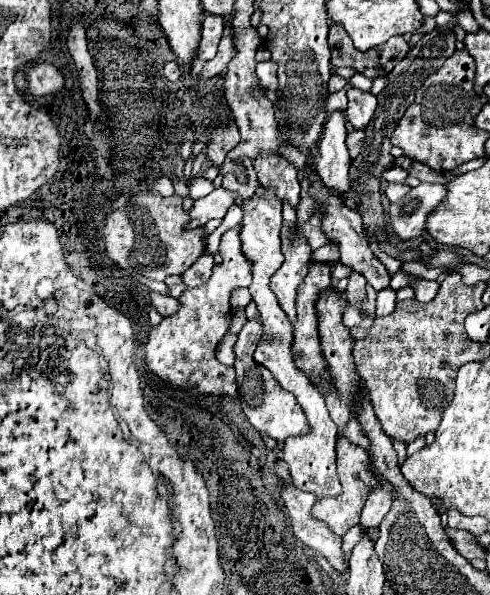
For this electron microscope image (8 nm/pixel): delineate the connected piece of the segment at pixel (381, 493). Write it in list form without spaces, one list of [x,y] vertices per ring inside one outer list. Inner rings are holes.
[[[380,482],[378,488],[366,500],[360,526],[362,528],[376,528],[382,522],[382,518],[388,514],[390,506],[392,506],[392,498],[394,498],[394,488],[388,482]]]

